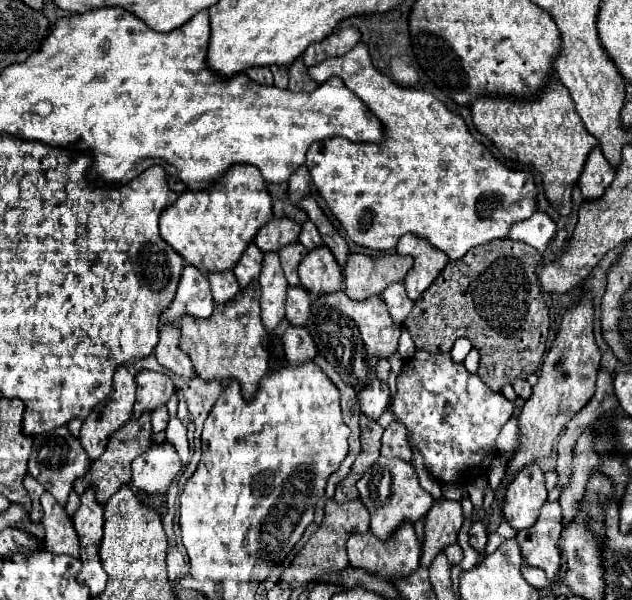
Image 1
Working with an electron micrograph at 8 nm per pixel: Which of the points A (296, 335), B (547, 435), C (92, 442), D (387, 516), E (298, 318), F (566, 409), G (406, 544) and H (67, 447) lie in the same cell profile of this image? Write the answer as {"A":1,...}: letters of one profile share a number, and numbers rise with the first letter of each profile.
{"A":1,"B":2,"C":3,"D":4,"E":5,"F":2,"G":6,"H":7}

